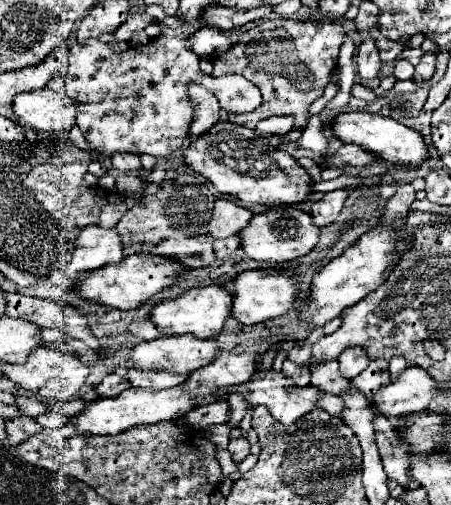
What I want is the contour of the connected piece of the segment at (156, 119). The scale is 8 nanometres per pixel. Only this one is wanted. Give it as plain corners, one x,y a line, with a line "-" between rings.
167,28
157,38
149,40
143,46
131,46
125,52
115,52
109,44
101,40
89,40
87,44
77,44
69,52
69,72
65,76
67,96
79,102
77,126
83,136
103,156
111,158
117,152
135,152
135,154
151,154
151,156
169,156
173,150
183,148
185,138
189,134
189,122
193,122
193,102
187,94
191,84
199,84
207,88
221,104
223,110
231,114
247,114
253,112
261,104
261,92
255,84
245,80
243,76
225,76
213,78
201,72
199,58
189,50
183,42
185,30

